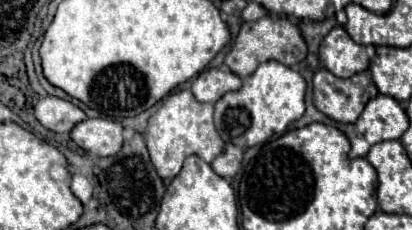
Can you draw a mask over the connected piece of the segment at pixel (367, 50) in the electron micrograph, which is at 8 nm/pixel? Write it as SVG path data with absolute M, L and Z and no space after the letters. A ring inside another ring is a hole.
M336 25L324 37L318 55L320 63L330 73L346 79L368 69L370 59L374 57L374 45L364 45L364 59L362 59L362 45L354 43L342 25Z

